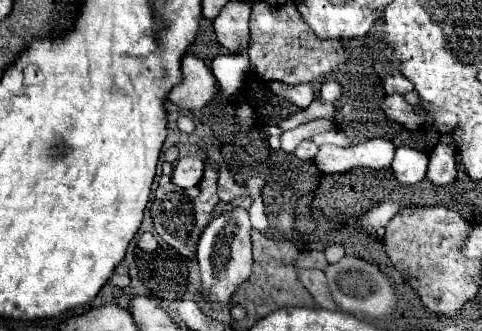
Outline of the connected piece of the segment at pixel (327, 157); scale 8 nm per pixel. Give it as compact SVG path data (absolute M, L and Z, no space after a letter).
M373 138L363 144L355 144L351 148L339 146L321 146L315 156L315 164L321 172L347 172L351 168L389 168L395 154L395 146L389 140Z

